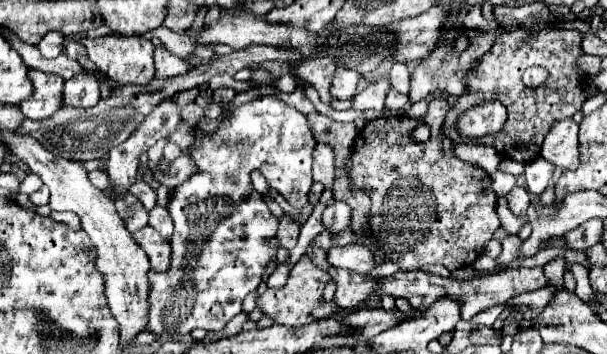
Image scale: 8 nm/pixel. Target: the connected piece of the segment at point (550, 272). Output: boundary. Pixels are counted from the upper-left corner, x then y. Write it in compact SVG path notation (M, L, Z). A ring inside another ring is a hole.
M557 258L557 260L551 260L549 264L545 264L545 276L555 286L563 284L563 272L565 272L565 260L563 258Z

